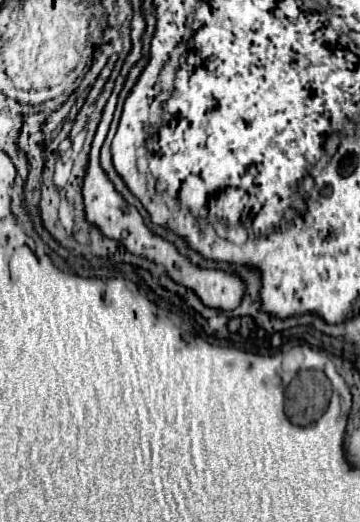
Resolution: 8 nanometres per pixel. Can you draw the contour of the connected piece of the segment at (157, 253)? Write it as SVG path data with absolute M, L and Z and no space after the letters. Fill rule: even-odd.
M116 83L116 91L114 95L110 97L110 101L106 103L106 109L104 109L104 115L102 115L102 121L98 125L98 131L94 135L94 141L92 141L92 151L90 151L90 163L88 163L88 173L86 173L86 179L84 179L84 203L86 203L86 217L90 223L98 225L100 231L110 237L110 239L116 239L120 243L126 245L126 249L134 255L142 255L142 257L148 257L152 259L154 263L162 265L166 269L166 273L178 281L180 285L186 285L190 287L200 299L204 305L208 307L214 307L214 309L220 309L220 311L232 311L236 309L242 299L244 299L244 293L246 293L246 283L240 275L236 273L226 273L222 269L200 269L198 265L194 265L190 259L186 259L174 243L162 239L162 237L156 237L144 223L142 215L136 211L134 205L128 205L122 196L116 191L113 183L108 179L104 169L100 167L100 147L108 135L108 129L110 129L110 123L112 123L112 115L114 115L114 109L116 109L116 101L118 101L118 93L120 93L120 87Z

